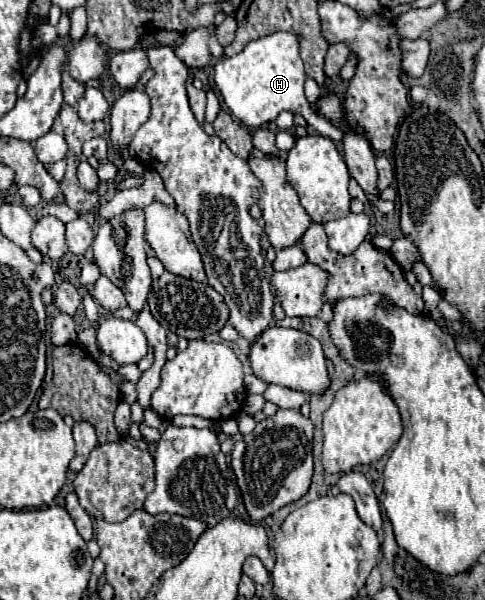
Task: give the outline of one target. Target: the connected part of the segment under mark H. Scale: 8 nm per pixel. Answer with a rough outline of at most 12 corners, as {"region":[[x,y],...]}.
{"region":[[273,33],[213,67],[225,107],[259,129],[299,113],[339,143],[311,111],[293,33]]}

